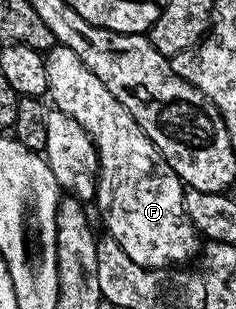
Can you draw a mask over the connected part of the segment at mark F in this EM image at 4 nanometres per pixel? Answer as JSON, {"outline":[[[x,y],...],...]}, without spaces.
{"outline":[[[53,44],[44,62],[51,104],[88,132],[100,160],[94,206],[100,212],[103,232],[118,243],[134,263],[147,269],[168,269],[179,266],[176,265],[179,261],[195,258],[202,241],[184,210],[186,186],[170,163],[162,159],[158,147],[150,143],[142,127],[134,123],[130,111],[106,91],[106,83],[102,83],[70,47]]]}

